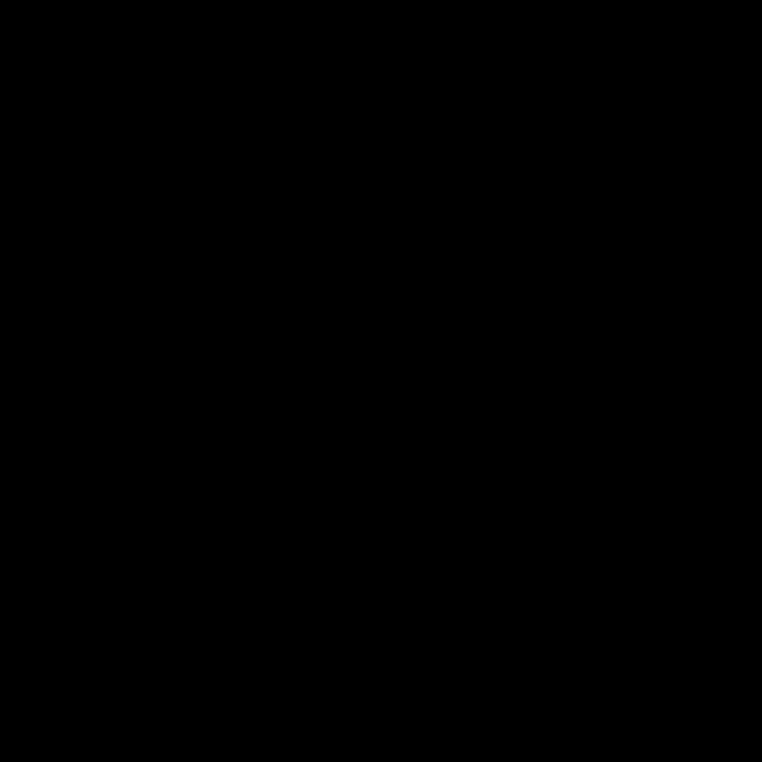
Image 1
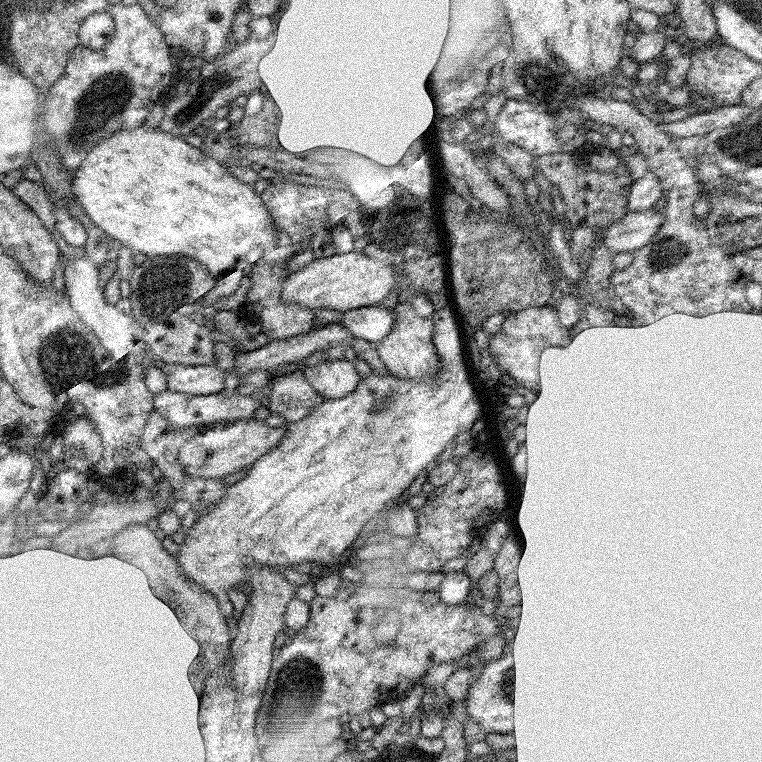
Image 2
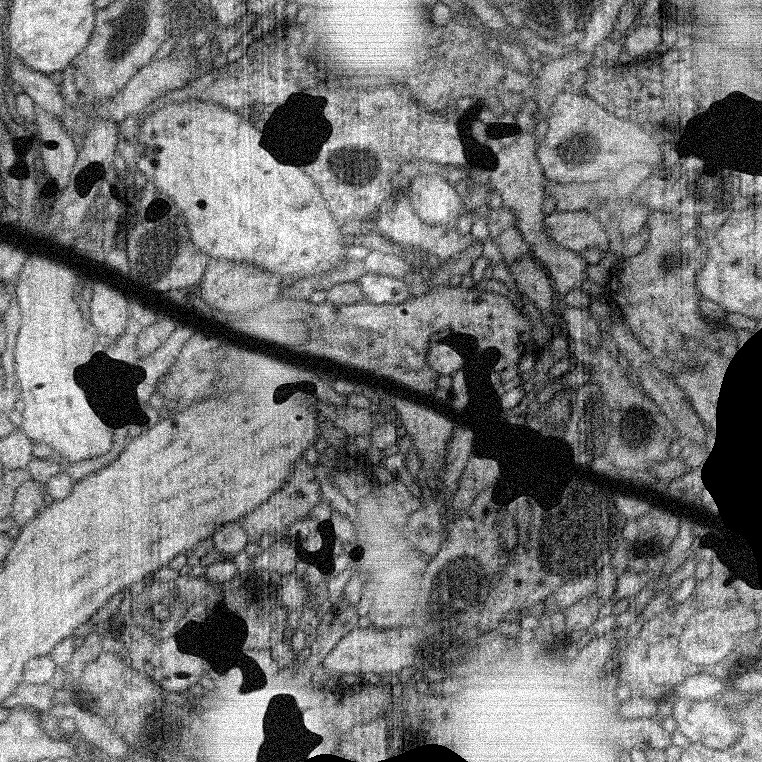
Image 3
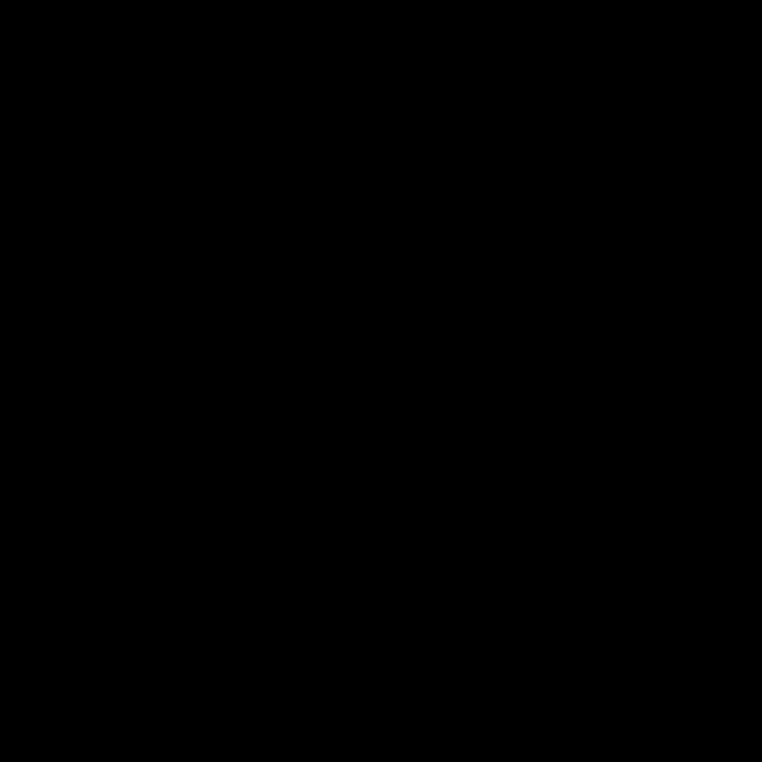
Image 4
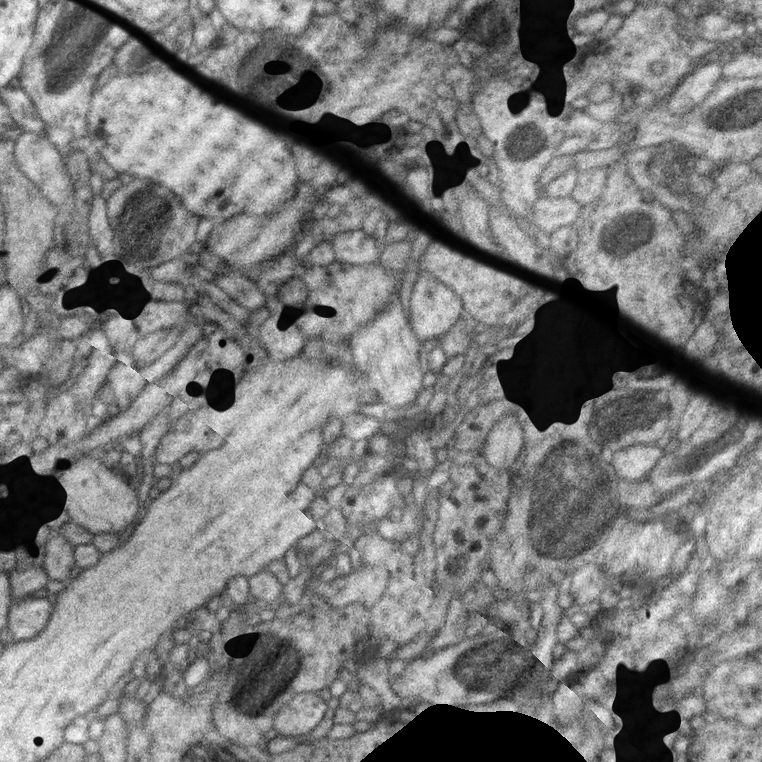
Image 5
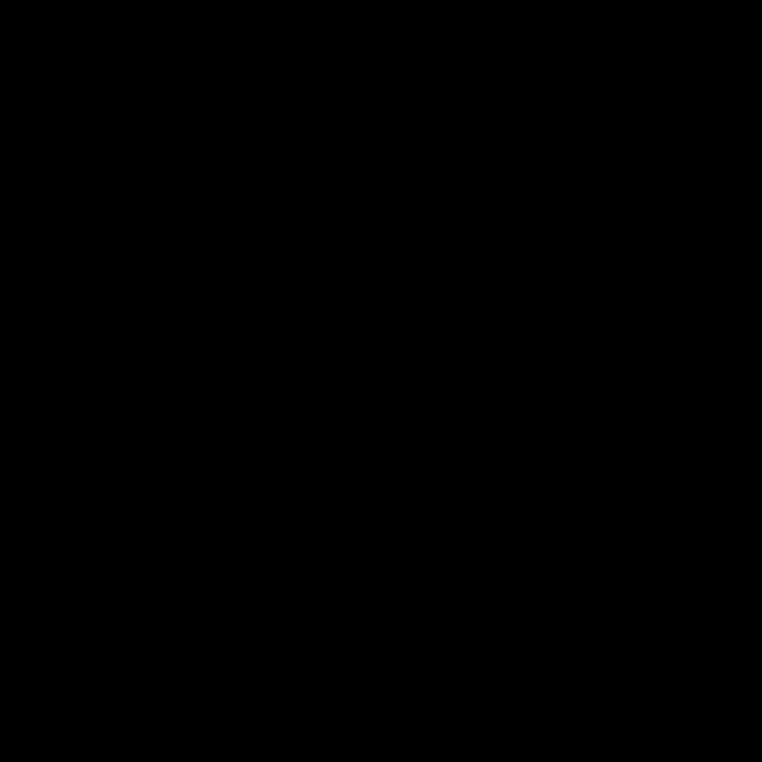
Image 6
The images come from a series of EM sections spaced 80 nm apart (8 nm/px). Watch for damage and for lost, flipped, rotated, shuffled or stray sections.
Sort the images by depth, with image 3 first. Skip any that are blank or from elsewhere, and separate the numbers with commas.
3, 5, 2

